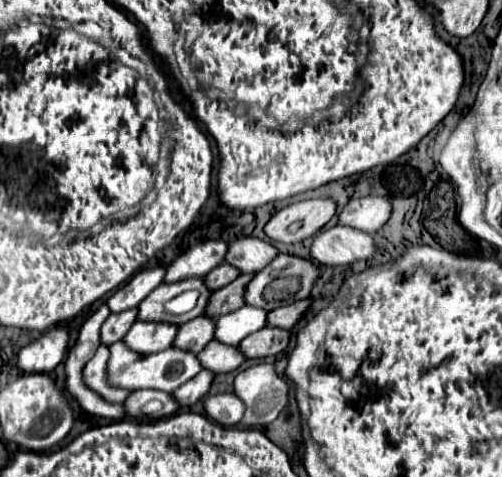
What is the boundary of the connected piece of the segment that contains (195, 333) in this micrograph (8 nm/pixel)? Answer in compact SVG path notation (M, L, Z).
M206 314L182 324L174 340L174 346L198 354L208 342L214 340L214 324L216 320L210 320L210 316Z

